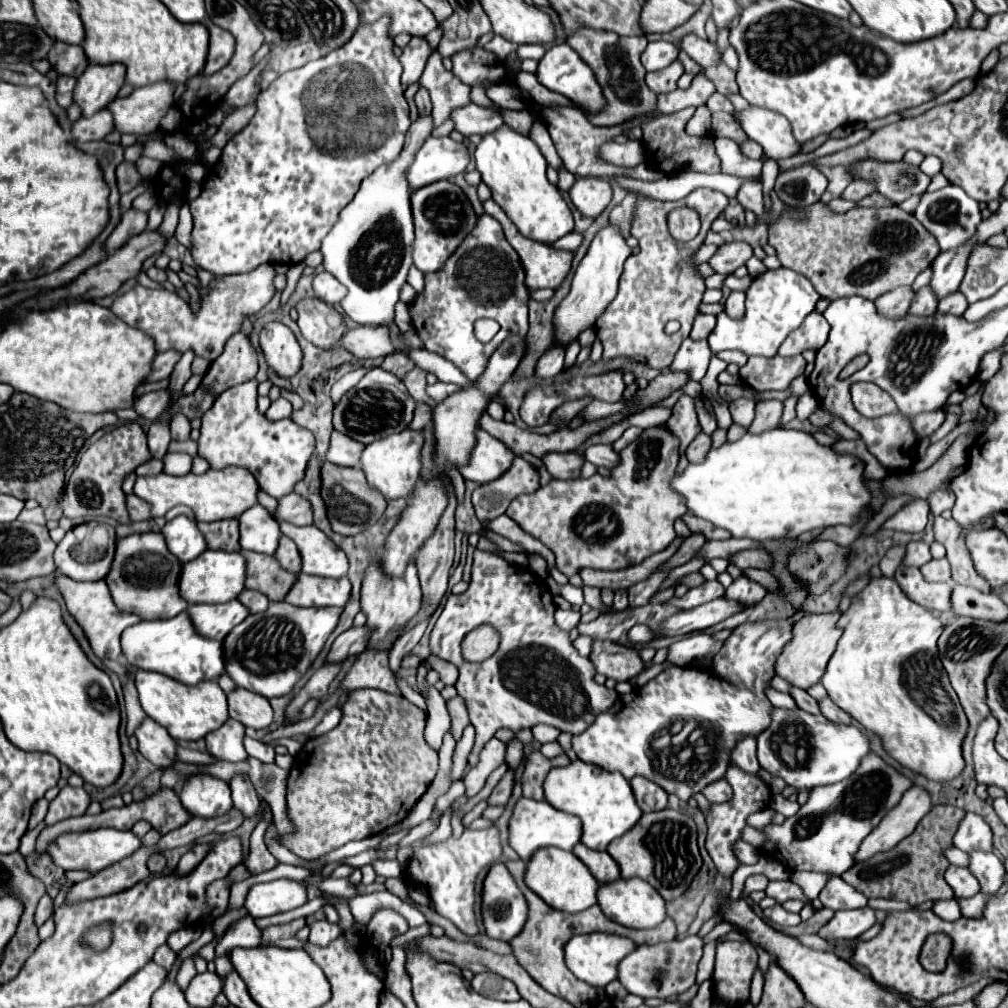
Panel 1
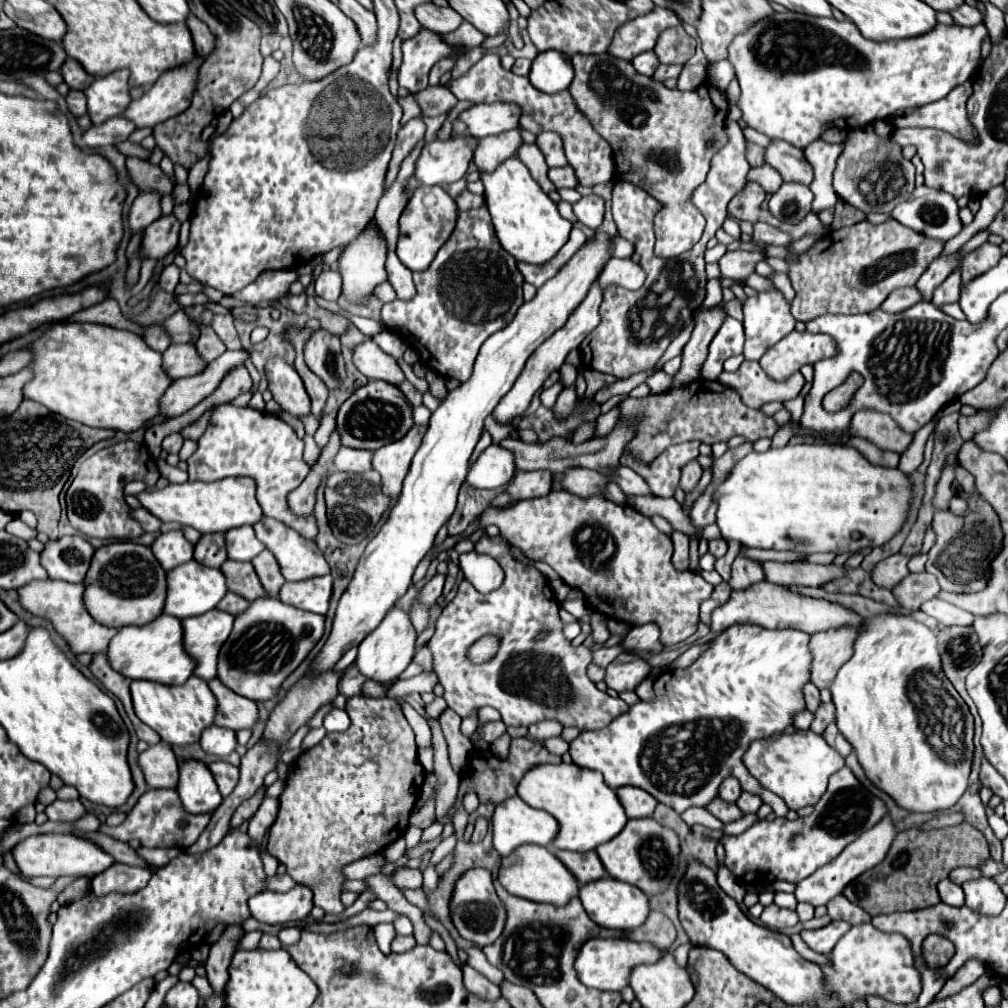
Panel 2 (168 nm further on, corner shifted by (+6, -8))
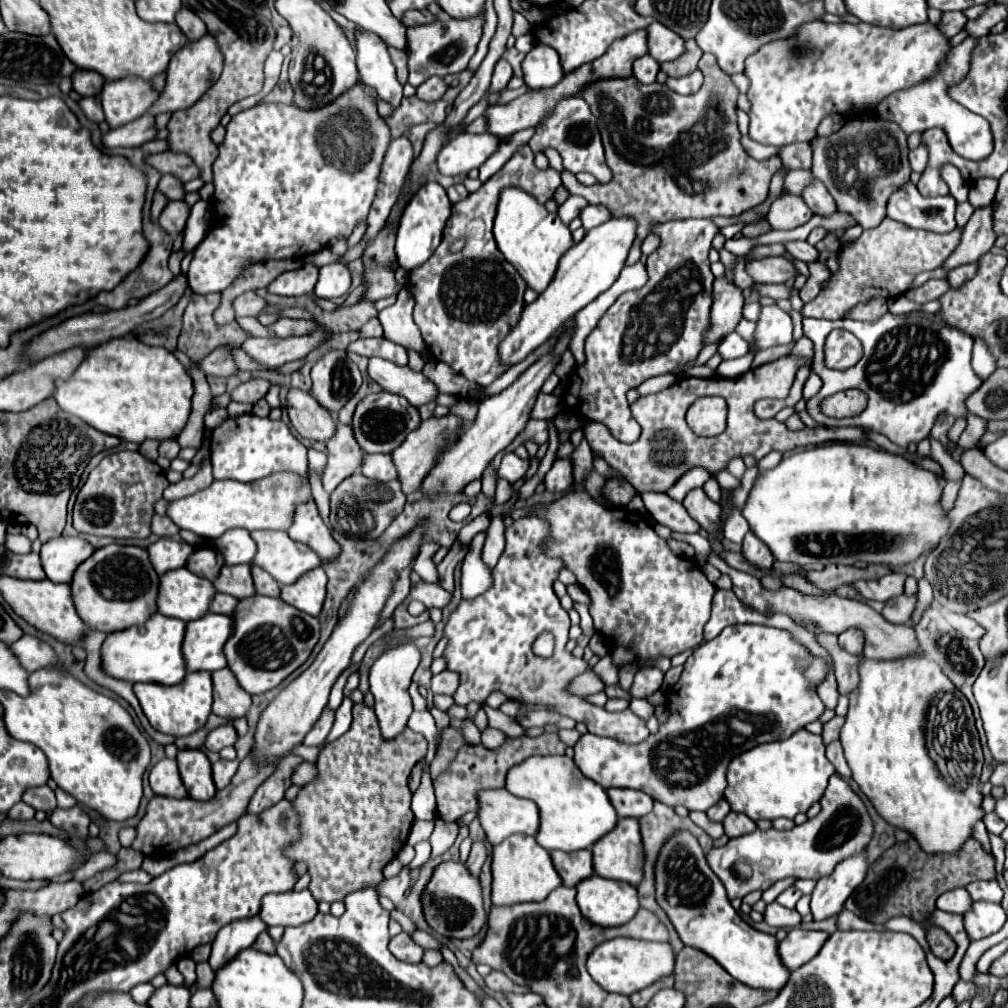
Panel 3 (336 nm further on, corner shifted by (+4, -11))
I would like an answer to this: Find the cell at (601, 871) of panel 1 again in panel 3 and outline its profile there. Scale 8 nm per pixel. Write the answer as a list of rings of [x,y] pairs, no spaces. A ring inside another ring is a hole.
[[[552,851],[552,863],[554,869],[558,871],[562,885],[566,887],[576,887],[582,879],[594,875],[594,867],[592,867],[592,851],[574,851],[574,853],[566,853],[566,851]]]

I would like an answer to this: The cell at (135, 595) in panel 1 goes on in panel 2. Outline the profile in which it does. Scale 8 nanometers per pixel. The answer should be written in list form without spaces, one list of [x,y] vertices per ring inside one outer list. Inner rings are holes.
[[[112,542],[98,548],[84,586],[84,604],[88,612],[106,626],[144,626],[154,622],[164,612],[166,570],[160,566],[152,550],[142,544]]]

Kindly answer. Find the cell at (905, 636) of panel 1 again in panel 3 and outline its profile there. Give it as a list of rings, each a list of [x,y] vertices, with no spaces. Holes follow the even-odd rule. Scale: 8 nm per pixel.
[[[926,655],[898,661],[864,659],[860,665],[858,693],[850,693],[850,709],[840,733],[840,743],[854,781],[870,799],[876,813],[892,827],[908,831],[928,855],[956,855],[972,837],[976,821],[984,817],[980,771],[982,745],[968,699],[950,683],[940,667]]]

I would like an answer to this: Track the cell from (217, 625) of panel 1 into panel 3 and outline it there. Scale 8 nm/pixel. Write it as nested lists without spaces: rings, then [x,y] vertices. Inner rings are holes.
[[[206,613],[202,619],[186,623],[186,639],[182,643],[182,655],[186,659],[186,671],[216,671],[226,667],[226,657],[224,657],[224,643],[228,641],[232,633],[232,619],[228,615],[216,615],[216,613]]]

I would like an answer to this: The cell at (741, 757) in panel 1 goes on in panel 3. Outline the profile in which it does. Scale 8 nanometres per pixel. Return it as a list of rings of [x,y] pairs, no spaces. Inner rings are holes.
[[[726,799],[718,801],[714,807],[710,807],[710,809],[706,811],[708,819],[710,819],[710,821],[716,821],[716,823],[722,823],[722,821],[724,821],[724,817],[726,817],[728,813],[730,813],[730,805],[728,805],[728,801],[726,801]]]

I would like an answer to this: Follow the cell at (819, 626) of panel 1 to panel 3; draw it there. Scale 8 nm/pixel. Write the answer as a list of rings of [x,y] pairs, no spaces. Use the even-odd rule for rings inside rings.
[[[844,631],[838,635],[838,643],[842,649],[846,649],[852,655],[860,655],[862,653],[862,631]]]

